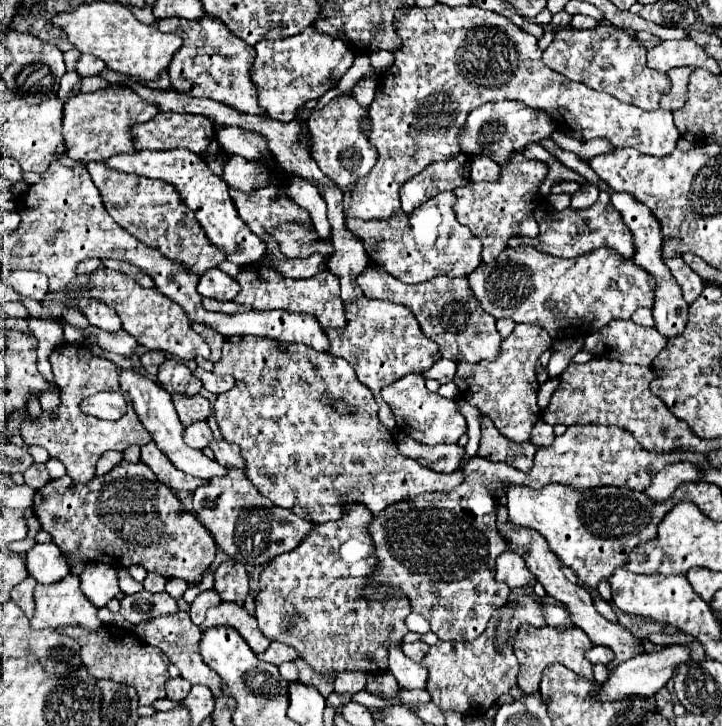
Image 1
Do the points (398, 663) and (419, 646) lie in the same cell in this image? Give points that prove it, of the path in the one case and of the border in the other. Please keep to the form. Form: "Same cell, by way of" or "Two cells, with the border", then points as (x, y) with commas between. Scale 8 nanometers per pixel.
Two cells, with the border (401, 646), (403, 653), (409, 659), (412, 659), (413, 661), (415, 661), (415, 663), (421, 664)

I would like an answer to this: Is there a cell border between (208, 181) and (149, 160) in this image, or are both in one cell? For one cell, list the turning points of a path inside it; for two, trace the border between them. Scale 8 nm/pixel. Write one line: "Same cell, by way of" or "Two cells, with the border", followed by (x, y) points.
Same cell, by way of (189, 172), (159, 167)

